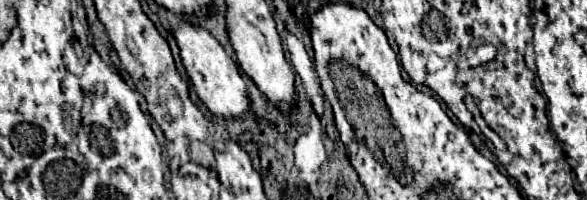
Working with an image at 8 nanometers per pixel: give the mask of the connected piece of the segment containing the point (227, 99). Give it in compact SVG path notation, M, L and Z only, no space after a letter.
M180 24L174 32L176 44L180 48L182 64L188 72L188 78L198 94L198 98L208 106L208 110L218 118L238 118L250 110L250 98L246 92L246 82L240 76L234 60L224 52L220 42L204 28L192 24Z

